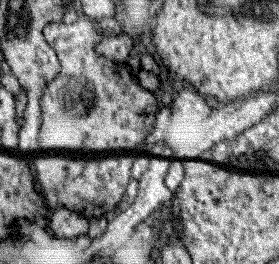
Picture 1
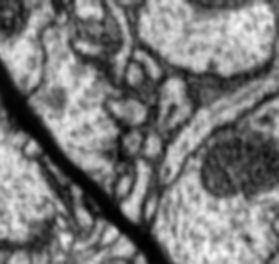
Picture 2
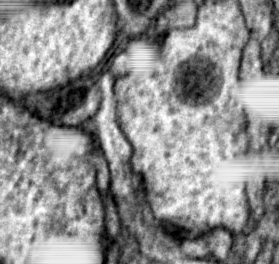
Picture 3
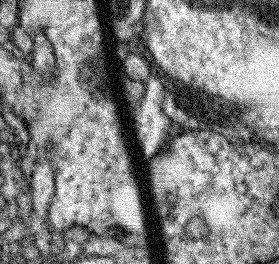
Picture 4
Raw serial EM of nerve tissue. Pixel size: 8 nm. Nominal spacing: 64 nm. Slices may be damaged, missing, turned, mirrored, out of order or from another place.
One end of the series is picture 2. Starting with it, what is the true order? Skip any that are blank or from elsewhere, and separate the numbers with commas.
2, 1, 3, 4

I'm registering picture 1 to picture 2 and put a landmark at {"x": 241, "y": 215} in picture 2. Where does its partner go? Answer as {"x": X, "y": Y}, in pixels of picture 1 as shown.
{"x": 268, "y": 185}

